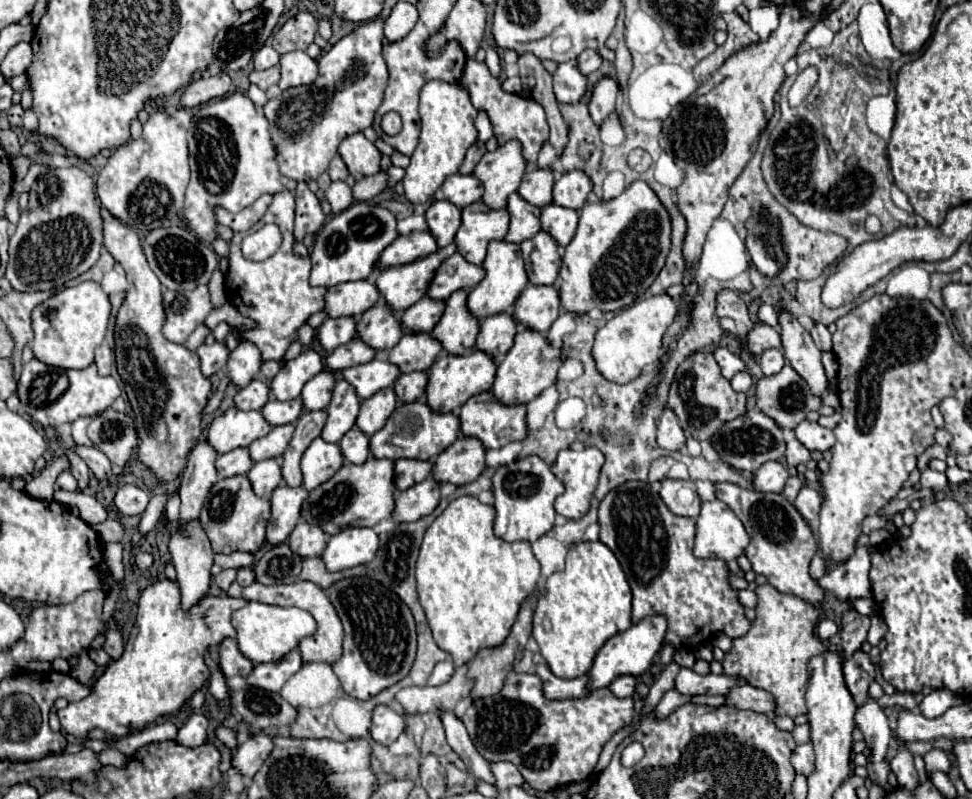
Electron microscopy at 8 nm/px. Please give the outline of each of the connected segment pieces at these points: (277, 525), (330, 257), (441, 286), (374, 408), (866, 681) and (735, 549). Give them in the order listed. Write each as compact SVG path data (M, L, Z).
M279 486L271 494L271 518L267 524L267 542L269 544L283 544L301 516L301 502L307 498L305 488L289 488Z
M353 202L347 210L335 214L315 236L311 250L311 286L331 288L341 282L367 280L375 270L381 252L399 236L395 226L397 220L389 210L369 202Z
M451 254L445 258L433 274L433 280L427 286L427 296L433 300L447 300L455 290L471 290L475 288L485 270L461 258L461 254Z
M393 388L379 390L373 398L367 398L365 402L361 402L361 410L355 420L355 426L363 434L373 436L377 430L381 430L385 426L387 418L395 410L395 404L397 404L397 400L393 394Z
M863 650L855 652L851 658L845 660L843 664L843 674L845 674L845 684L851 690L855 704L861 706L861 702L865 702L865 698L869 696L869 684L875 680L875 664L871 660L871 656Z
M721 500L703 502L693 550L697 558L721 558L729 562L743 556L747 544L749 534L729 506Z

